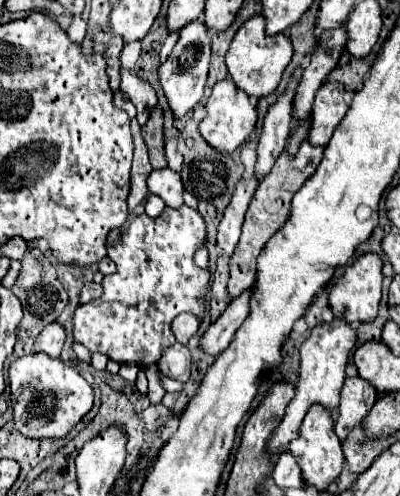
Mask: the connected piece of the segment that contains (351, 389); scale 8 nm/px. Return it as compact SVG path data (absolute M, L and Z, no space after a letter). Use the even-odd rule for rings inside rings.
M345 378L345 386L341 390L339 416L335 422L335 434L341 442L345 442L347 434L365 418L365 414L373 408L377 400L375 388L363 378Z

